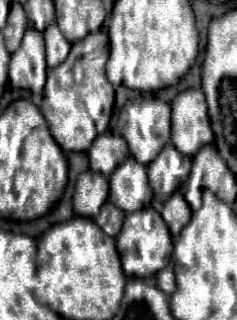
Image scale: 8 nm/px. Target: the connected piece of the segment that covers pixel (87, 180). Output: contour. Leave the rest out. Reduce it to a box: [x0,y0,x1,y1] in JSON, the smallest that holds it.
[73,171,109,219]

